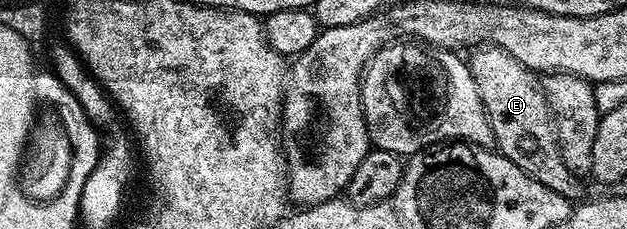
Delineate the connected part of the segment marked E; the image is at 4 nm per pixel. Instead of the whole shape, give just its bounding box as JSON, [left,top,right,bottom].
[467,47,587,204]

